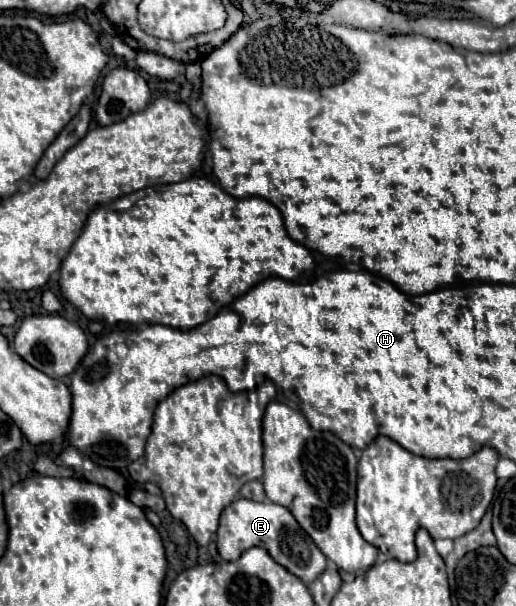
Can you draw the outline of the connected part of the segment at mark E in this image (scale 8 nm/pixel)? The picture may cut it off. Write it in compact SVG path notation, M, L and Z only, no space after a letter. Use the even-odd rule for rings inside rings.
M241 497L229 507L225 507L225 511L221 513L221 523L217 529L217 551L225 561L237 561L241 553L251 547L265 547L279 565L283 565L303 583L311 583L325 571L325 555L319 551L313 539L299 527L289 509L277 503L257 503Z

